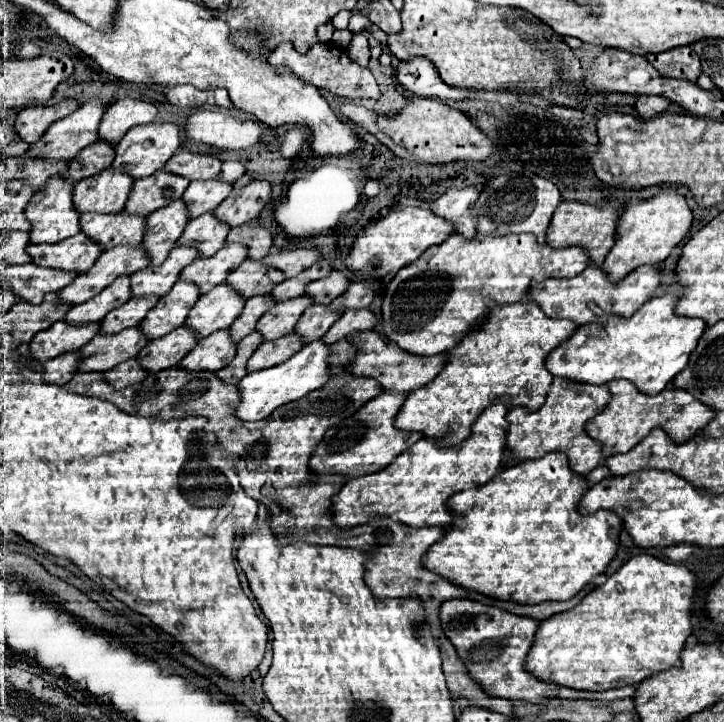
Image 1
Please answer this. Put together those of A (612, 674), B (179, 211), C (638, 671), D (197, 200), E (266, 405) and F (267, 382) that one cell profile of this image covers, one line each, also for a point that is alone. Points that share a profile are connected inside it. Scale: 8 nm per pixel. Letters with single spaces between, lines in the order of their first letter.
A C
B
D
E F

